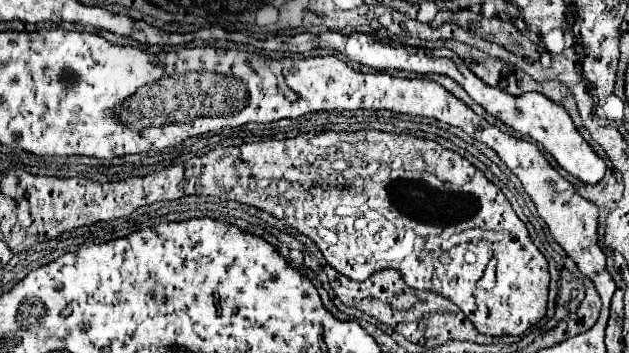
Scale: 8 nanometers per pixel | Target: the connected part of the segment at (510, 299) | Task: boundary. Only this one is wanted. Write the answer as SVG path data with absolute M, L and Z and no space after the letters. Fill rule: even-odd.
M324 131L324 133L302 133L294 139L286 139L286 141L262 141L262 143L248 143L248 145L240 145L240 147L226 147L226 149L212 149L206 155L188 159L180 165L174 167L166 167L162 171L154 171L150 175L144 177L128 177L124 181L112 181L107 183L99 183L98 181L88 179L84 176L78 177L54 177L54 175L32 175L32 173L24 173L20 179L20 185L24 187L24 191L28 193L30 199L30 213L33 219L31 227L32 234L48 235L48 237L58 237L64 231L71 231L74 228L82 227L82 225L92 225L98 221L112 221L124 215L130 215L134 209L142 207L142 205L152 205L156 201L174 201L180 199L184 195L216 195L216 197L226 197L232 201L240 201L252 207L258 207L262 211L268 211L272 215L276 215L278 219L282 219L284 223L296 227L302 235L310 237L322 251L324 259L342 275L354 279L354 281L366 281L374 271L380 269L398 269L404 275L404 281L414 287L414 289L428 289L428 291L436 291L444 297L448 297L452 303L456 303L460 307L460 311L474 323L474 327L484 333L484 335L522 335L528 327L532 327L534 323L538 323L544 315L546 315L546 305L548 305L548 283L550 283L550 273L548 273L548 261L546 257L538 251L538 247L532 243L526 225L518 219L518 215L514 213L510 201L504 197L504 193L490 183L484 173L480 169L476 169L468 159L464 159L462 155L444 149L442 145L434 143L434 141L426 141L426 139L418 139L414 135L396 135L396 133L384 133L384 131L356 131L356 133L334 133L334 131ZM490 259L496 259L496 287L490 291L480 291L476 289L476 283L482 279L484 269L488 265Z

